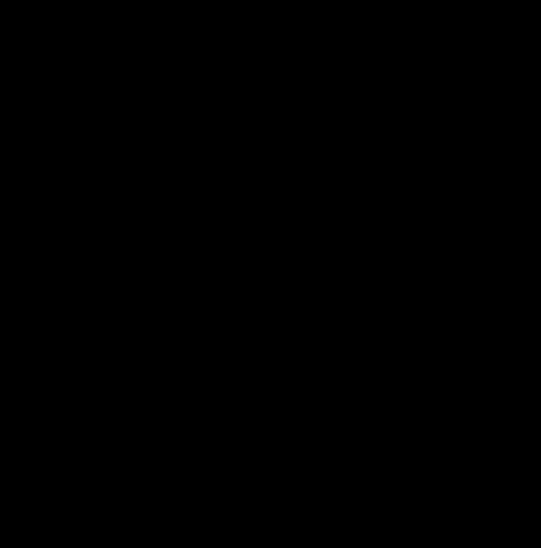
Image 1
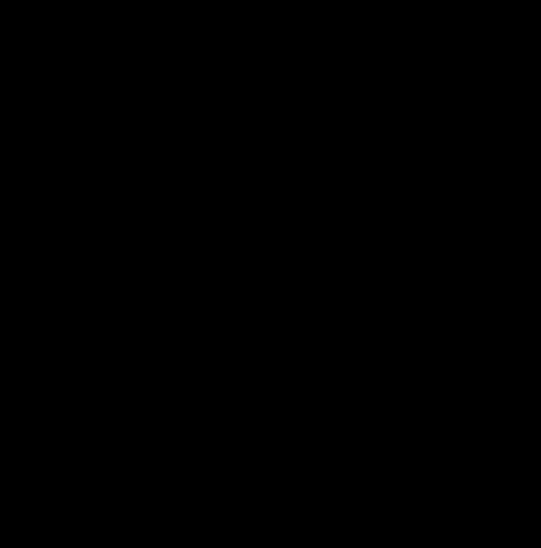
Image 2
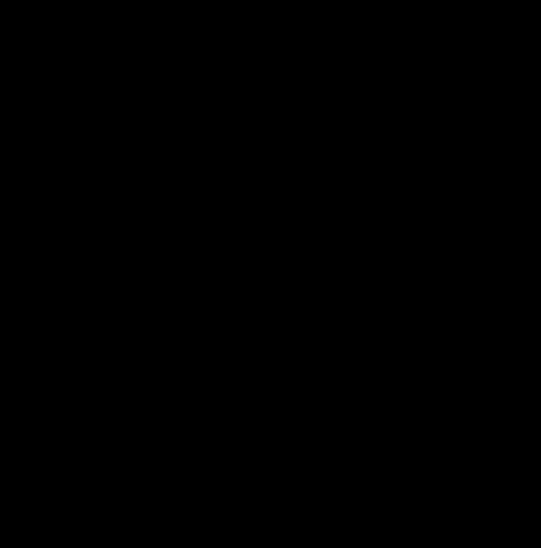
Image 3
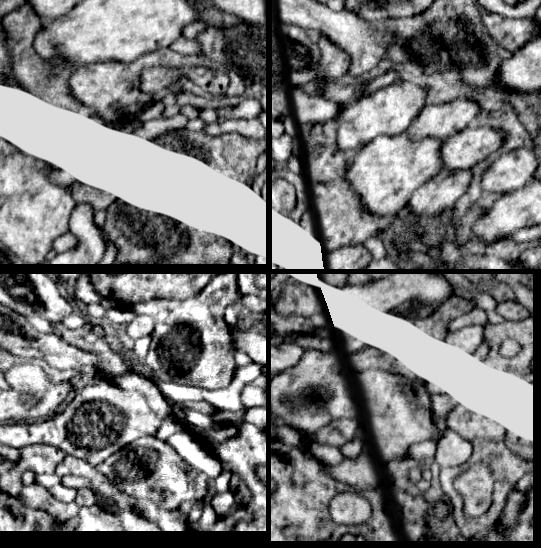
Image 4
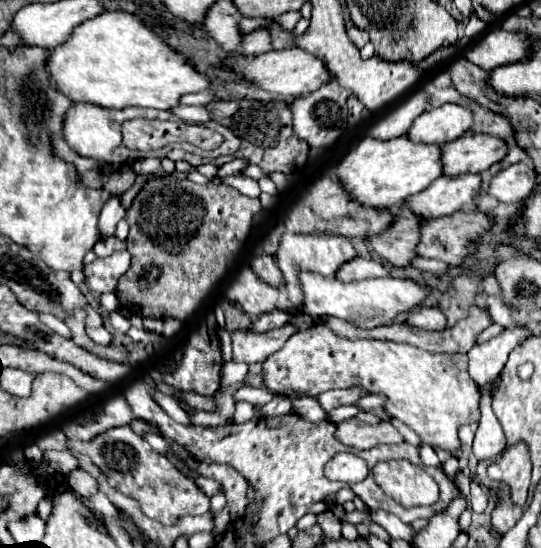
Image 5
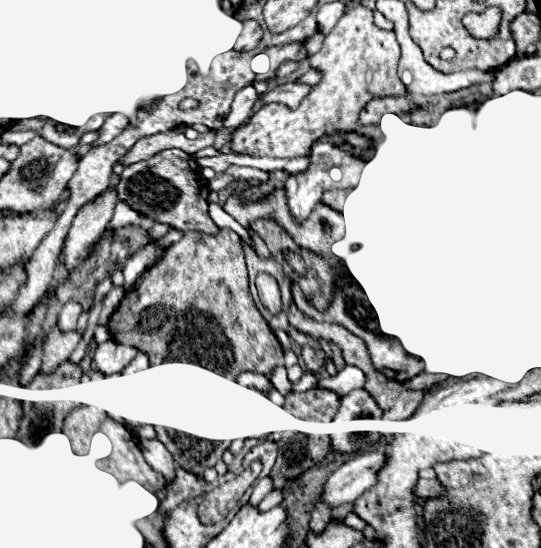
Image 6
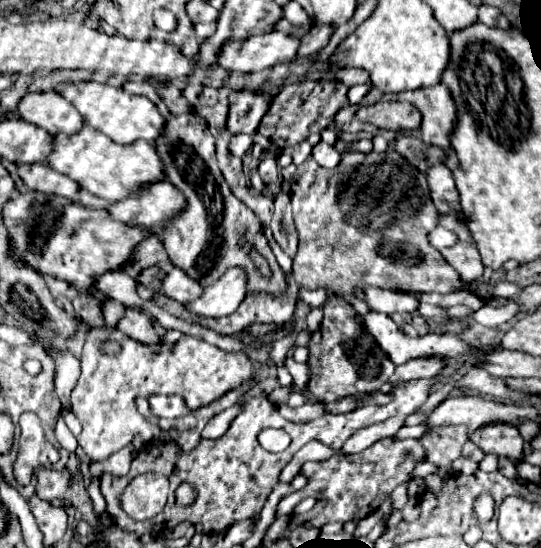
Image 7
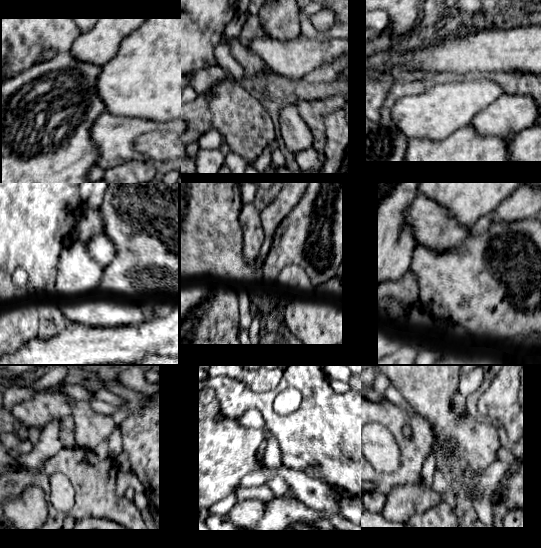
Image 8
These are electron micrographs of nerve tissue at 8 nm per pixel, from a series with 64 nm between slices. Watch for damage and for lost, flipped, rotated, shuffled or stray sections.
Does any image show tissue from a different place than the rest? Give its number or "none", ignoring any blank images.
none

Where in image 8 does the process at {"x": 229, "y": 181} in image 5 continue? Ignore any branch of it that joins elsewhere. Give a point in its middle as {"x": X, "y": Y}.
{"x": 238, "y": 166}

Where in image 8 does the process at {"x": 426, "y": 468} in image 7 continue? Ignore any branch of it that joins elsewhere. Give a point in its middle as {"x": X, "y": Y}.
{"x": 116, "y": 448}

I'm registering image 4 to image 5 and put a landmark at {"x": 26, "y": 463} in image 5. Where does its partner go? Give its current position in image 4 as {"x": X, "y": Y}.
{"x": 48, "y": 488}

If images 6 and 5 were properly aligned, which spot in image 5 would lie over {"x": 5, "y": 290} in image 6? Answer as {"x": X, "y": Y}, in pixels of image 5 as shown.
{"x": 43, "y": 374}

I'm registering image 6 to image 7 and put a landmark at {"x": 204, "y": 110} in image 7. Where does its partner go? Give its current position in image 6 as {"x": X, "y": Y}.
{"x": 398, "y": 390}

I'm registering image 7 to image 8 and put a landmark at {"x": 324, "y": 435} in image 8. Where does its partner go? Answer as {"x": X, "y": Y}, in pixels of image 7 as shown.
{"x": 231, "y": 473}

